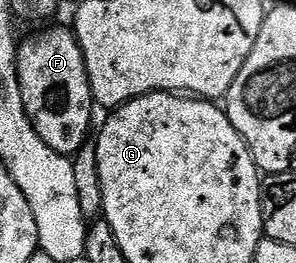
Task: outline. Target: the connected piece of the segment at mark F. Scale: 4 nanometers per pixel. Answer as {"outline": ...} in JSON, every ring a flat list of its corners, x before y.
{"outline":[[51,25,42,28,35,38,21,39,18,48,18,79,24,108,34,125,34,131,56,152,73,156,87,145,90,121,96,103,90,93,86,61,73,29]]}

